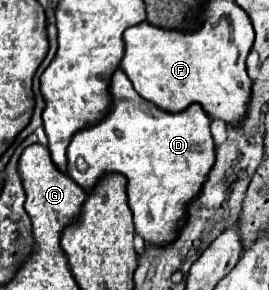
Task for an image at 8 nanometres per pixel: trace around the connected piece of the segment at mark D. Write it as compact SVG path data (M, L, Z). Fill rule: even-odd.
M117 69L113 73L109 93L111 105L103 119L97 121L93 127L79 129L73 135L67 149L67 173L85 191L89 191L103 173L123 173L127 177L129 207L135 217L137 233L145 239L145 243L169 243L169 239L173 239L173 227L177 227L181 215L185 215L185 203L189 203L189 199L197 195L201 183L205 181L205 175L209 173L209 167L213 165L215 143L209 131L209 115L203 111L199 103L191 103L187 109L179 113L159 109L133 89L123 69ZM79 159L85 161L85 169L79 169Z

